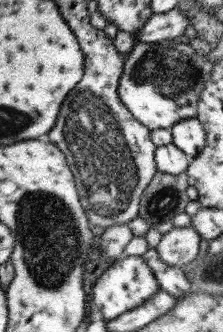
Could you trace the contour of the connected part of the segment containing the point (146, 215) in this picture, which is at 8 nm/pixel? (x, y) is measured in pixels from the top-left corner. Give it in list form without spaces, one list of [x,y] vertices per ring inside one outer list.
[[[156,172],[141,194],[137,216],[151,227],[169,222],[187,205],[188,198],[185,195],[187,186],[185,172],[179,175]]]

